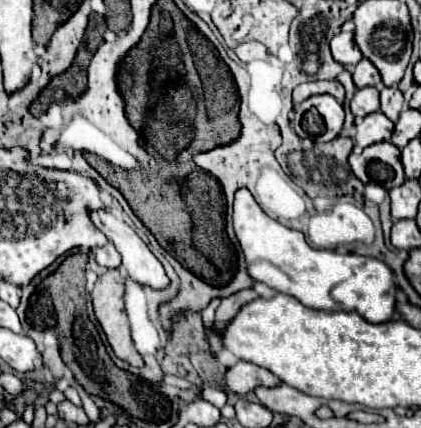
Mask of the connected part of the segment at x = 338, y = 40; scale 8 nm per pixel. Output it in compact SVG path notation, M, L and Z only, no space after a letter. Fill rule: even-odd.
M351 20L346 21L341 32L331 40L331 54L343 66L355 66L363 58L359 46L355 44L354 24Z

